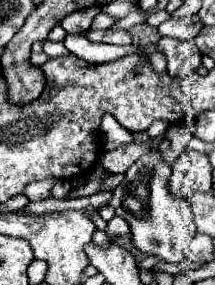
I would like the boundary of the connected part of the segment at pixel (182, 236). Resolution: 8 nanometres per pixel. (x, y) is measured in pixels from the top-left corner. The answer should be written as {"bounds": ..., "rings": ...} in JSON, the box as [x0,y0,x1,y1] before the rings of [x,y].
{"bounds":[109,146,195,262],"rings":[[[149,146],[149,150],[125,172],[125,180],[113,190],[109,204],[115,208],[117,216],[131,224],[131,236],[137,250],[155,254],[165,262],[181,262],[185,260],[183,248],[195,236],[195,220],[191,206],[169,194],[169,174],[171,166],[163,160],[161,150]]]}

